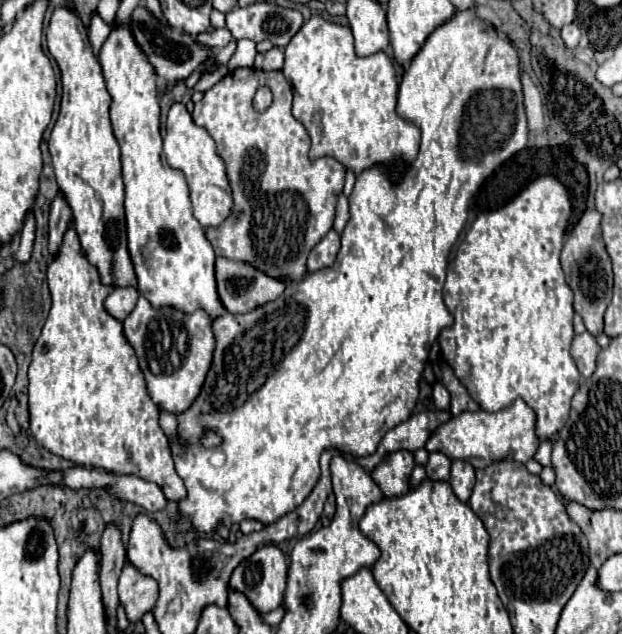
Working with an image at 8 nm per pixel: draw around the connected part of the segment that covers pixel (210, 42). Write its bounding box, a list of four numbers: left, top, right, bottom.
[193,28,231,50]

